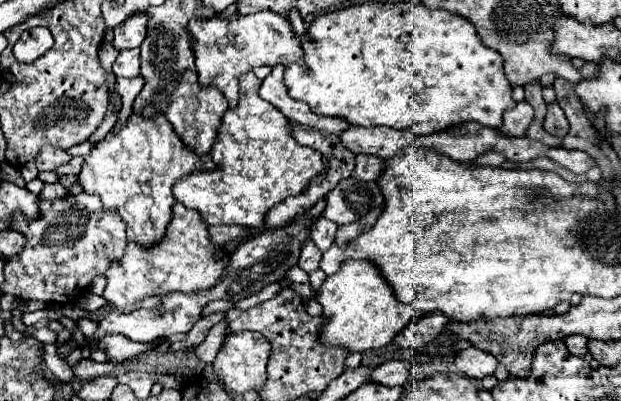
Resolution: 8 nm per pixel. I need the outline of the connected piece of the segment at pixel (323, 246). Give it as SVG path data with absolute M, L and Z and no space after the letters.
M317 217L309 229L309 237L321 251L327 251L335 241L335 231L337 231L337 225L333 221L327 221L325 217Z

